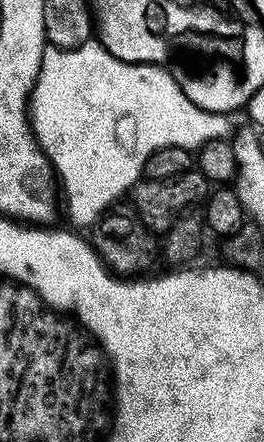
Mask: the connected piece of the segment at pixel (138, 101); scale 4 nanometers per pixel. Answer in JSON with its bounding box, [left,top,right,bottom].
[29,43,233,227]

